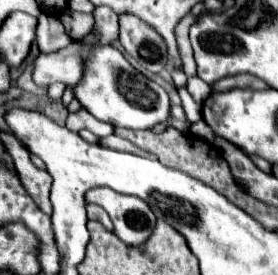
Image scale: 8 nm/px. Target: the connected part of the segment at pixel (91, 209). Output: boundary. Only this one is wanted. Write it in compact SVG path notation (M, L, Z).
M88 203L88 205L86 205L86 211L88 211L88 219L96 219L96 221L100 221L108 231L112 231L110 217L108 217L108 213L106 213L100 205L92 205L92 203Z

